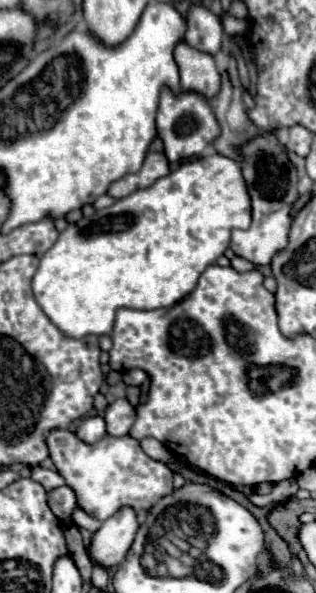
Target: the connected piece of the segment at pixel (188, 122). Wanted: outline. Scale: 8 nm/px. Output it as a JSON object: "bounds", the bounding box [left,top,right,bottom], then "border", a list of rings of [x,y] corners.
{"bounds":[156,89,220,163],"border":[[[170,89],[162,91],[158,117],[156,117],[156,127],[158,127],[158,137],[164,141],[164,153],[166,153],[168,161],[172,161],[172,163],[176,163],[180,159],[200,155],[202,149],[206,145],[210,145],[220,133],[218,121],[212,115],[212,109],[210,109],[206,99],[202,99],[196,93],[174,95]]]}

